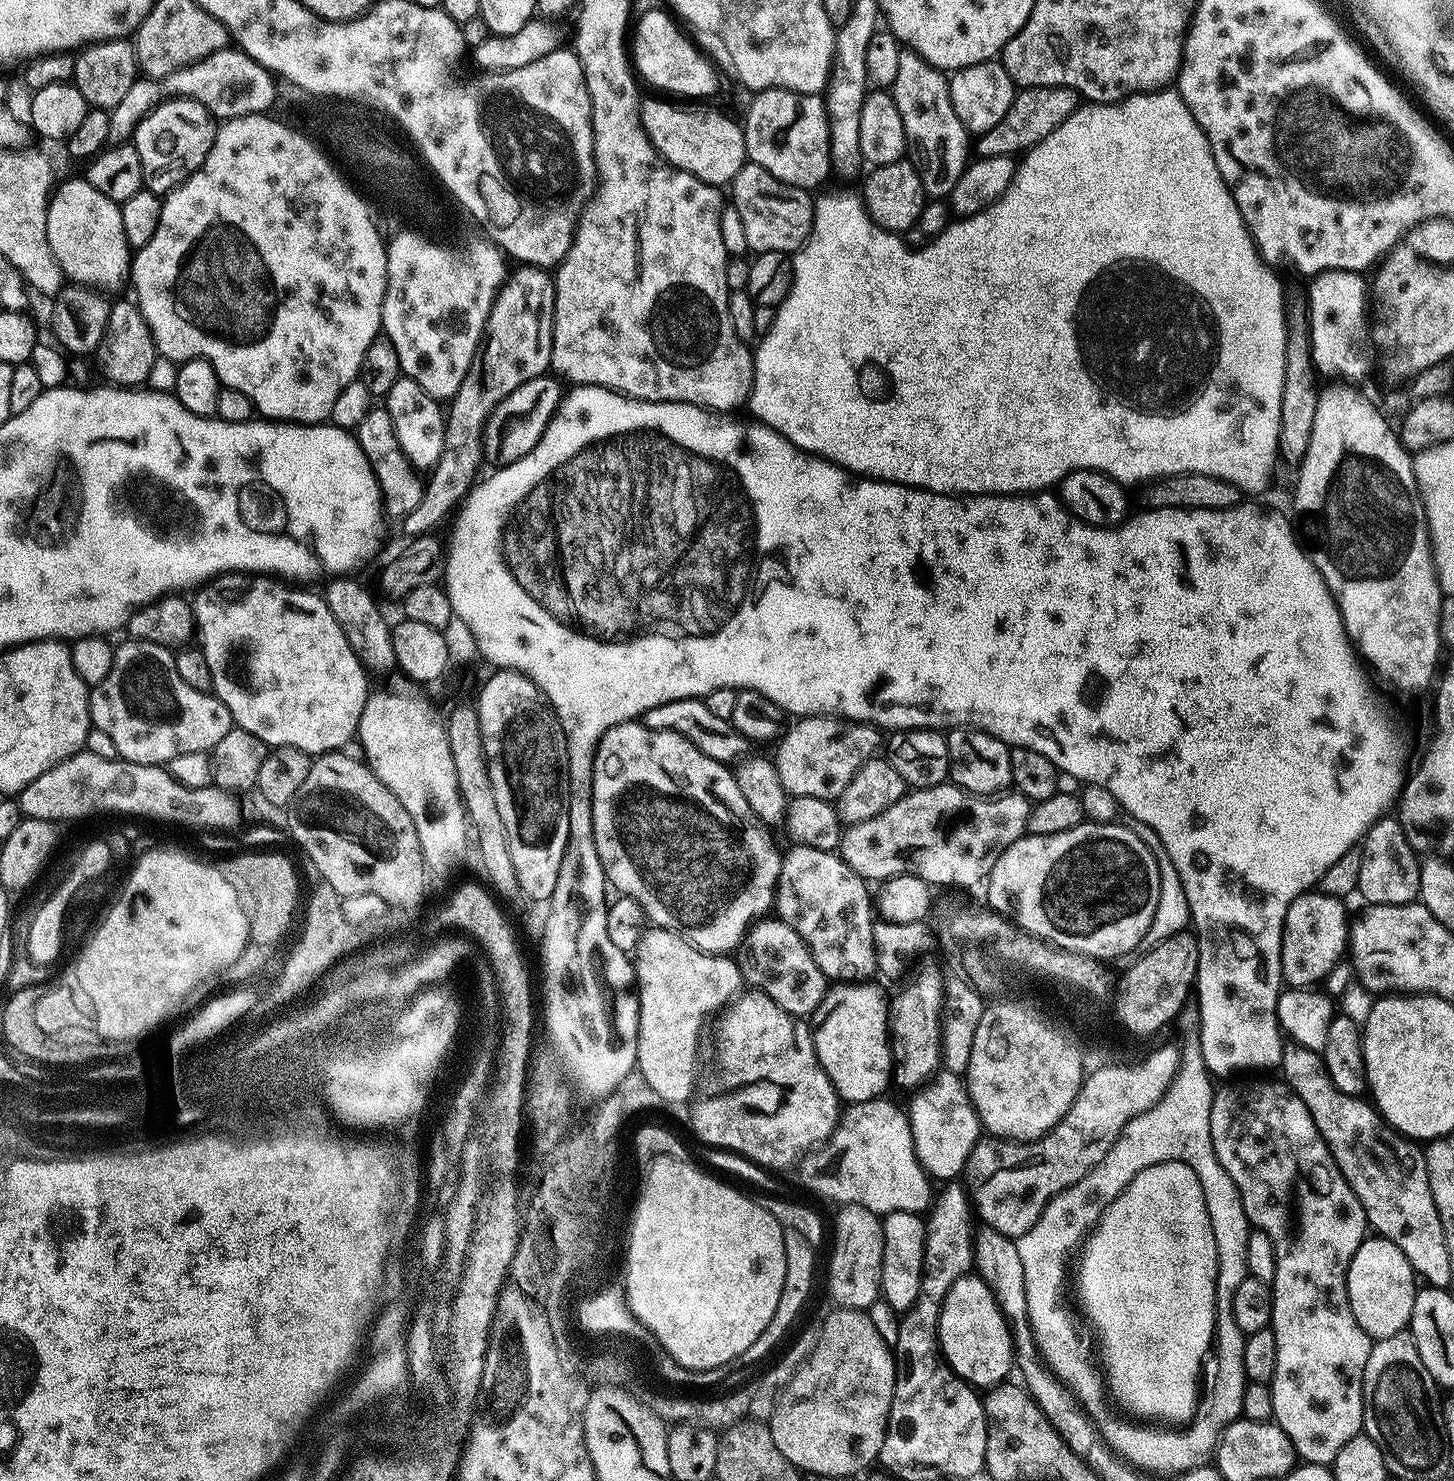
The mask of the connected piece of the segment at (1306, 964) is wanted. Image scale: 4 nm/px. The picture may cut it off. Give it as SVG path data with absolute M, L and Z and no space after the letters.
M1313 890L1302 893L1286 910L1280 933L1280 975L1288 988L1311 989L1327 981L1330 970L1341 963L1348 948L1350 916L1344 913L1345 901L1339 896L1328 896Z

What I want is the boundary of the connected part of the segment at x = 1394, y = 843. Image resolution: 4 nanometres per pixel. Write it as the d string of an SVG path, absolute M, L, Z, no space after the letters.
M1381 818L1373 824L1364 835L1360 853L1362 854L1362 870L1358 874L1356 892L1364 899L1365 905L1381 904L1382 906L1398 906L1413 903L1420 895L1420 862L1412 849L1409 833L1404 831L1396 818Z

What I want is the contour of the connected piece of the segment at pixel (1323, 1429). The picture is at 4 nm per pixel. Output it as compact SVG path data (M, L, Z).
M1283 1079L1256 1080L1253 1084L1232 1084L1229 1088L1217 1087L1210 1106L1210 1138L1218 1162L1222 1164L1223 1170L1230 1174L1230 1178L1234 1180L1234 1185L1238 1188L1238 1194L1241 1195L1242 1206L1245 1207L1249 1224L1253 1229L1267 1234L1276 1255L1276 1273L1270 1285L1272 1289L1270 1327L1278 1346L1278 1358L1270 1385L1273 1402L1271 1419L1288 1435L1297 1457L1303 1463L1331 1465L1338 1450L1342 1450L1342 1446L1346 1446L1346 1442L1350 1442L1350 1438L1361 1435L1364 1427L1364 1371L1366 1370L1366 1358L1370 1358L1370 1350L1374 1341L1371 1336L1364 1333L1362 1326L1358 1326L1348 1301L1348 1267L1358 1246L1365 1240L1366 1233L1369 1231L1364 1207L1362 1202L1358 1202L1358 1198L1350 1190L1343 1174L1338 1170L1326 1142L1318 1134L1318 1126L1314 1126L1314 1118L1310 1118L1310 1110L1306 1110L1302 1099L1298 1094L1292 1092Z

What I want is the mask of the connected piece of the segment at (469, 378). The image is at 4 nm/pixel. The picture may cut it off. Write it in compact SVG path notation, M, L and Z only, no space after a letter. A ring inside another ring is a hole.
M501 287L497 291L492 309L488 312L486 343L483 345L482 355L478 360L480 384L476 384L477 369L473 367L466 370L466 378L462 378L462 386L458 386L456 395L447 405L444 448L440 452L436 467L431 469L429 476L432 477L427 477L422 502L418 502L418 506L414 506L414 510L410 510L402 520L404 532L408 538L431 533L429 532L431 528L438 527L444 519L447 521L453 515L457 505L472 491L478 480L476 471L479 470L480 464L482 465L484 425L488 423L493 410L510 393L518 390L518 386L524 384L518 378L518 366L522 362L520 356L526 356L528 352L528 344L526 344L528 332L520 330L518 334L508 334L508 328L510 328L508 326L508 296L510 294L509 287Z

